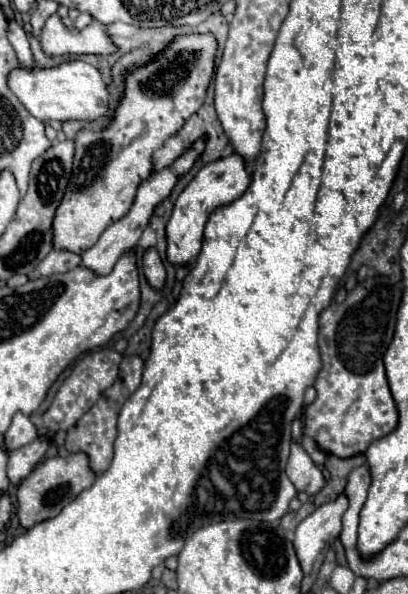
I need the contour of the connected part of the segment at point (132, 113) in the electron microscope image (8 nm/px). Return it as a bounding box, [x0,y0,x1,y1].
[54,33,218,253]

